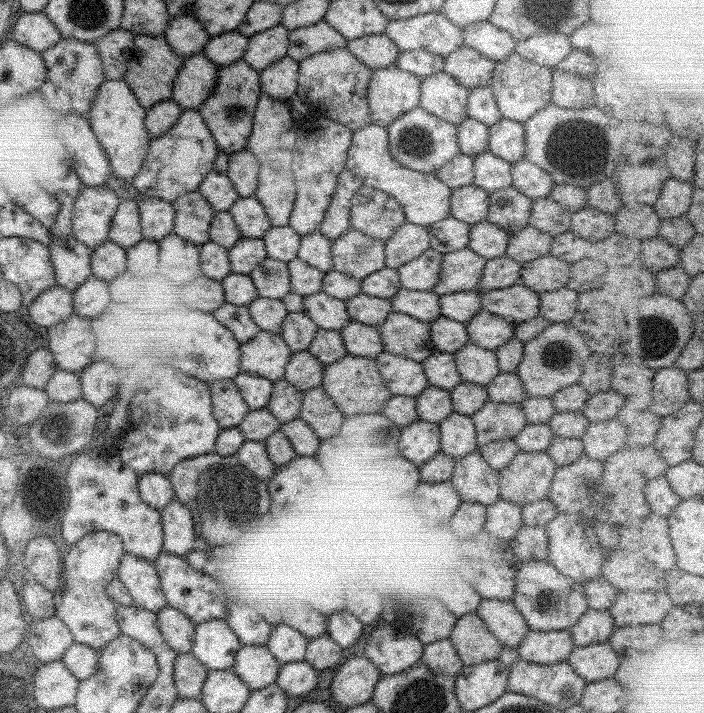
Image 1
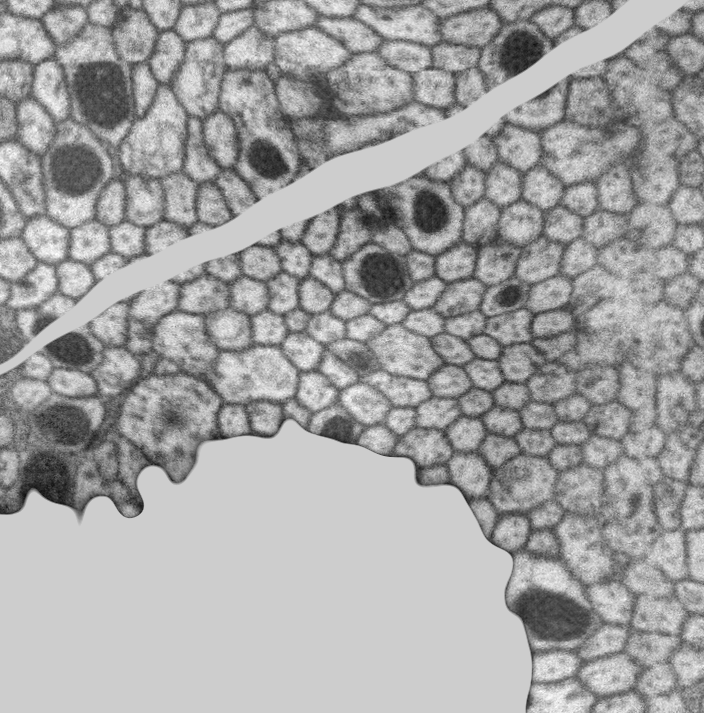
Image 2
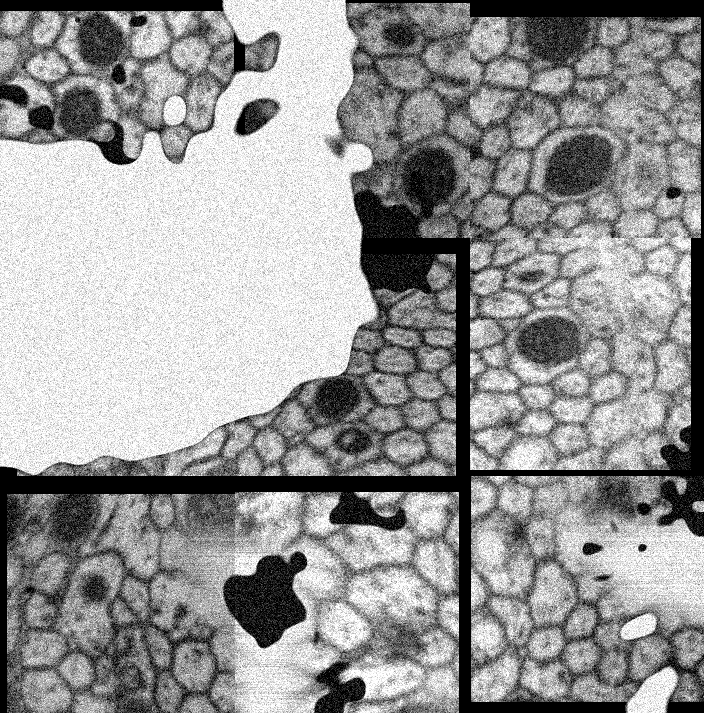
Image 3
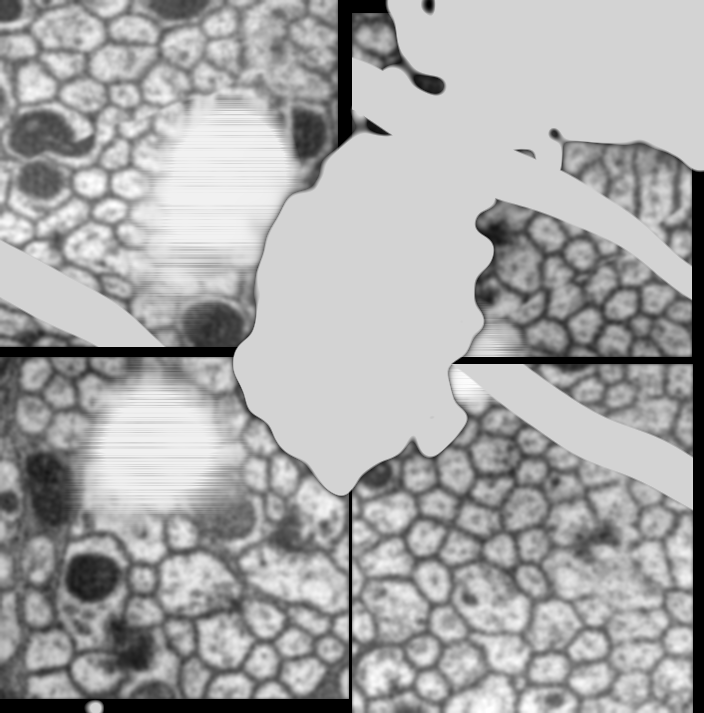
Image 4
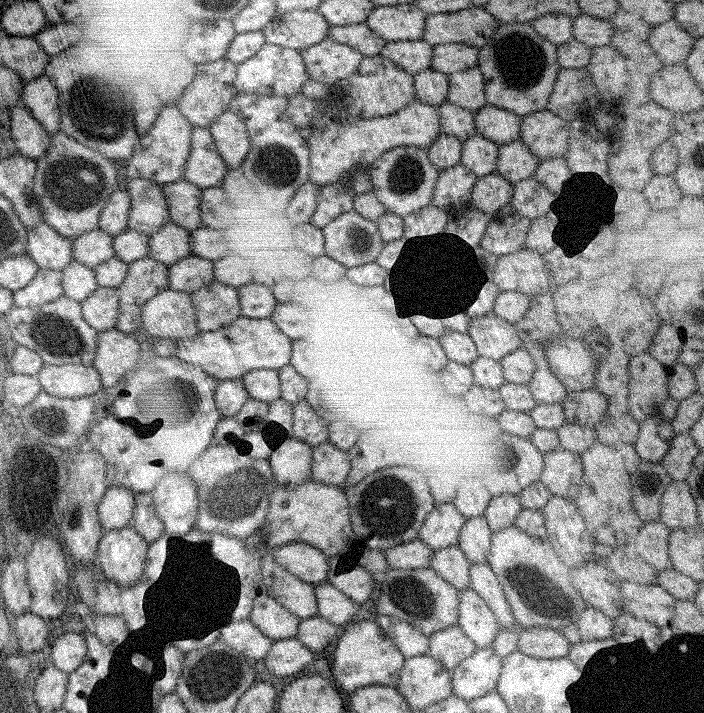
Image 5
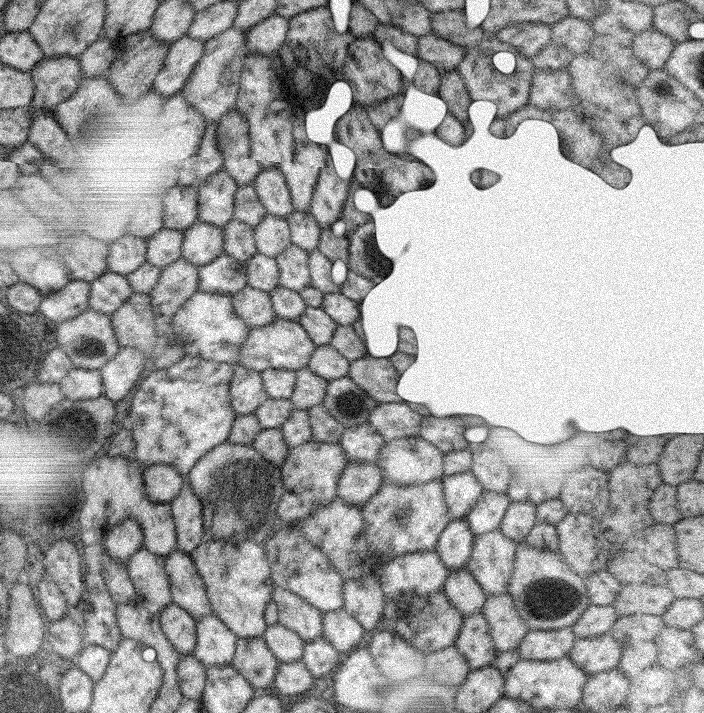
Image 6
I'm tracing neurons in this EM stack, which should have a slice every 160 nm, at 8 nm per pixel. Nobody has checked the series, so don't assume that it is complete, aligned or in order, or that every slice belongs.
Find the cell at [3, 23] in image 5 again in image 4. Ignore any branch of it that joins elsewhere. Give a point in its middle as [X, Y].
[377, 37]

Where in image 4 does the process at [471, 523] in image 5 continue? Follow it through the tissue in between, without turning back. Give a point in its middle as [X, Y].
[485, 598]

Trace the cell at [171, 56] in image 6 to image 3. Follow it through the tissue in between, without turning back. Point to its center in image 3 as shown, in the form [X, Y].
[202, 98]

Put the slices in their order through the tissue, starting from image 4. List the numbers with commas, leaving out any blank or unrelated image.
4, 3, 1, 6, 2, 5

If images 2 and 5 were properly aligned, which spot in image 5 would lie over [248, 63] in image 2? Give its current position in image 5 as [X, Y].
[271, 84]

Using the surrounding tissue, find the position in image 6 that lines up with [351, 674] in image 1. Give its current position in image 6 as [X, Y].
[351, 682]

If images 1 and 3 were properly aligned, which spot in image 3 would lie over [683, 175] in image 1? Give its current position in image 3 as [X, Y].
[681, 179]

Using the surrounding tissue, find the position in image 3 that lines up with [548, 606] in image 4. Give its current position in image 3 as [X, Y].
[555, 578]

